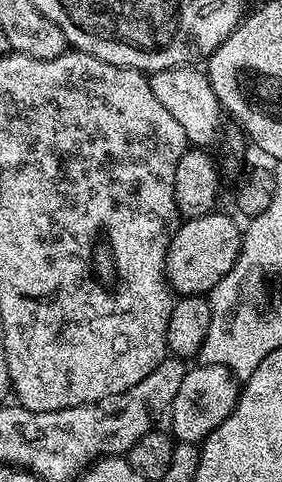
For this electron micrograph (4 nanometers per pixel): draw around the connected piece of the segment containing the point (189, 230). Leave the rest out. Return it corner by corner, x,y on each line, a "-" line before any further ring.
212,213
196,219
183,219
175,228
167,250
167,281
176,296
206,296
233,269
243,244
241,227
227,215

